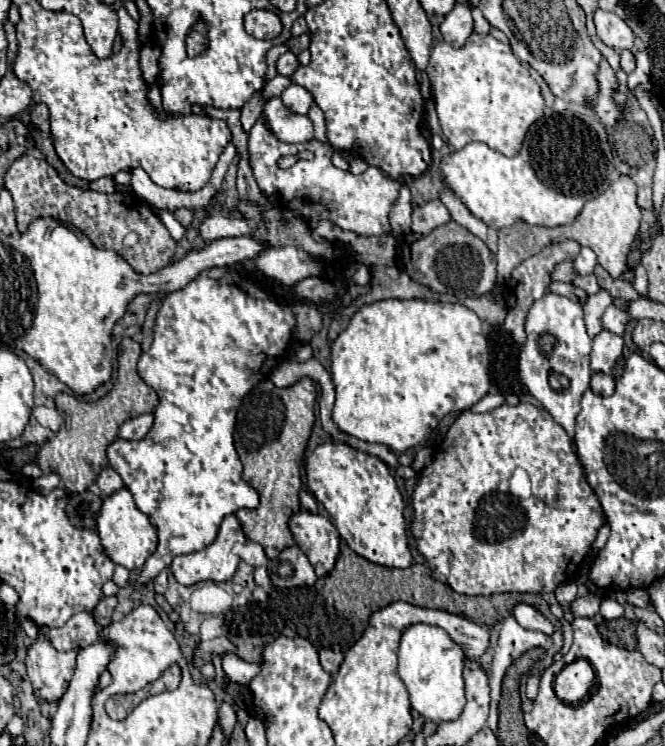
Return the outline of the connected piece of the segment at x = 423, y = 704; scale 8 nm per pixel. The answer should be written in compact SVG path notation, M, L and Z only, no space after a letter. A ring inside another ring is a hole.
M410 624L402 632L400 652L398 652L398 674L408 688L410 704L416 712L420 712L426 720L434 724L442 720L454 720L462 714L466 698L464 698L464 666L466 652L460 644L456 644L446 630L434 624Z

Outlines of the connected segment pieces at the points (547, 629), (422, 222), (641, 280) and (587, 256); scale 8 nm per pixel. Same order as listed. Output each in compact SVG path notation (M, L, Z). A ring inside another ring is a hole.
M516 604L512 610L512 616L526 630L538 630L538 632L544 632L546 636L554 634L554 624L548 618L544 618L536 608L532 608L528 604Z
M430 200L412 212L412 230L418 234L428 234L446 222L450 222L450 212L440 200Z
M642 266L636 268L636 280L634 280L634 288L640 294L640 298L648 298L648 278L646 278L646 270Z
M582 248L578 258L574 260L574 274L584 276L584 274L592 274L594 266L596 266L596 254L590 248Z

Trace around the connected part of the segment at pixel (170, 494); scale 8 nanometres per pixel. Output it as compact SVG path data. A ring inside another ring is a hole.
M226 272L226 276L222 280L212 280L204 274L198 274L190 284L186 284L186 288L180 288L172 294L168 294L164 298L164 304L158 312L158 318L156 318L156 326L154 326L154 342L150 346L148 352L144 352L138 360L138 370L140 370L140 378L156 390L158 398L160 398L160 404L154 412L154 426L152 430L148 432L148 436L140 442L130 442L130 440L122 440L118 438L114 444L110 444L108 448L108 458L110 458L110 466L122 476L124 480L124 486L130 490L130 494L134 496L134 502L136 506L150 516L152 524L158 528L158 548L156 552L146 560L144 568L142 568L142 574L138 578L140 584L146 584L150 582L156 574L160 574L162 570L166 570L174 556L180 556L180 554L190 554L190 552L196 552L196 550L202 550L206 548L208 544L214 542L216 534L218 534L218 528L224 520L226 514L234 514L236 510L240 508L258 508L258 492L246 484L242 480L242 464L240 464L240 458L236 454L236 448L234 448L234 426L236 426L236 410L244 398L244 394L254 386L258 384L258 380L270 376L270 372L274 370L274 366L286 358L286 352L290 348L290 342L292 342L292 328L296 326L296 316L290 312L290 308L286 308L284 304L272 300L262 288L258 288L254 282L248 282L246 278L242 278L238 272Z

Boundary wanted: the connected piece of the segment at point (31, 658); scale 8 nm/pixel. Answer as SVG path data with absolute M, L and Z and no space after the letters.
M40 638L26 656L26 672L32 682L34 694L46 702L56 702L68 690L74 674L76 650L58 652L48 640Z

